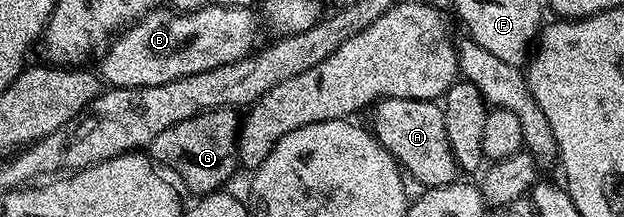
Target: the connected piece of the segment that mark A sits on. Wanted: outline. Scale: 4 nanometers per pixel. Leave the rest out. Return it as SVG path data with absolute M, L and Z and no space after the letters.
M385 97L375 102L372 111L371 132L384 150L396 158L401 170L407 171L409 176L421 182L425 188L451 185L457 180L460 169L446 136L443 108L437 102L410 100L405 97Z

